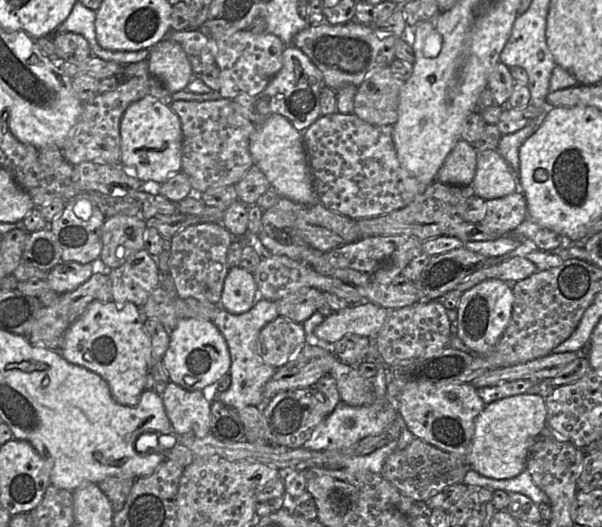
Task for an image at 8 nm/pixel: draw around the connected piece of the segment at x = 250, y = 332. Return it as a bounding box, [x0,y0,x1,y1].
[213,298,279,410]

